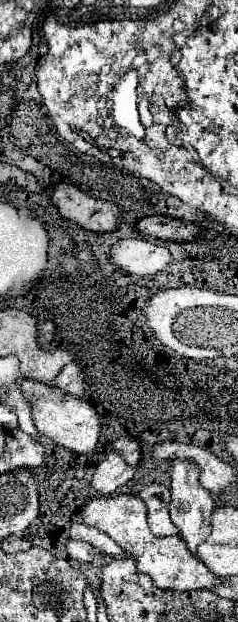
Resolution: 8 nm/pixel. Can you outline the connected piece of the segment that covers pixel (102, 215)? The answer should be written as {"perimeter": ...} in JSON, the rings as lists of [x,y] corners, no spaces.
{"perimeter":[[[54,185],[50,201],[58,207],[62,219],[70,219],[88,231],[114,231],[120,225],[122,211],[116,205],[88,197],[74,185]]]}

